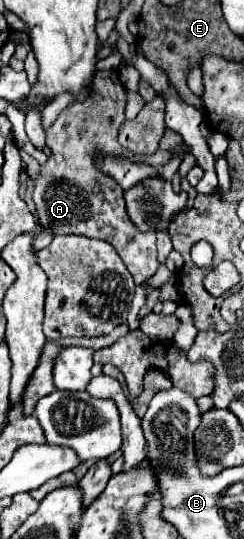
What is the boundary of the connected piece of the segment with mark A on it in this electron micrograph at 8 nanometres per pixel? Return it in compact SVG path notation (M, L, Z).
M100 70L94 74L92 80L92 94L88 96L86 102L82 104L72 104L60 112L60 116L54 122L54 152L48 158L46 164L40 166L40 174L32 178L32 200L36 204L34 216L38 218L38 226L50 230L54 236L62 234L78 234L78 236L88 236L88 238L98 238L106 240L114 246L118 256L122 258L124 266L128 272L134 276L136 284L144 284L150 276L156 274L158 270L158 260L156 260L156 232L146 232L142 234L128 218L126 208L124 208L124 190L112 180L100 174L94 168L94 152L96 150L106 150L108 154L122 154L118 146L118 128L124 122L124 104L126 104L126 90L118 80L116 70Z

